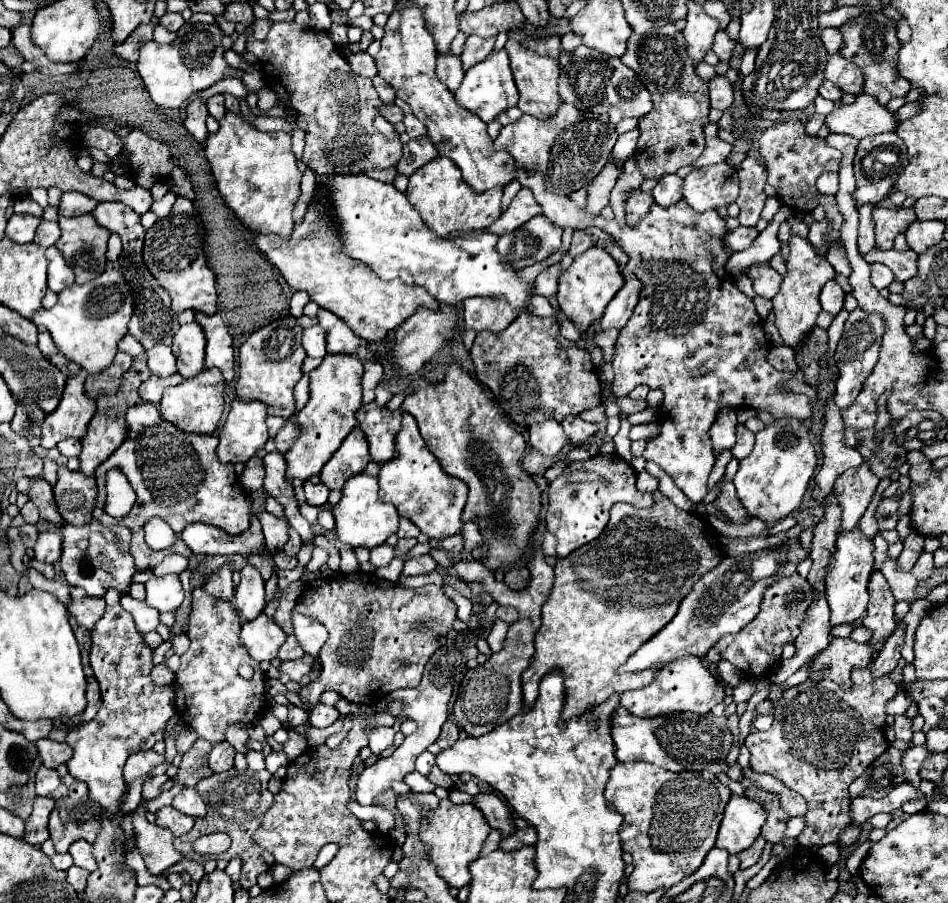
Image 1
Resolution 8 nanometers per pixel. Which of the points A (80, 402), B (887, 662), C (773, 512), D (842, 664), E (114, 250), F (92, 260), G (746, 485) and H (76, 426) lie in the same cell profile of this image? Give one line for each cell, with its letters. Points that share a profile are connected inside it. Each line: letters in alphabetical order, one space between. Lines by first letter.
A H
B
C G
D
E
F

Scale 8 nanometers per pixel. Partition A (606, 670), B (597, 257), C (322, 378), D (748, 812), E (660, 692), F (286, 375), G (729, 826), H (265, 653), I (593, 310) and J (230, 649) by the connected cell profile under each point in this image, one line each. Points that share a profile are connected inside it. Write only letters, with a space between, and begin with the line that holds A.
A
B I
C
D G
E
F
H
J

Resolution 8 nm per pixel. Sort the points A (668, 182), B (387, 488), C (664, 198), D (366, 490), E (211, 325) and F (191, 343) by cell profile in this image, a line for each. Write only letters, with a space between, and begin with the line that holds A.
A C
B
D
E
F

